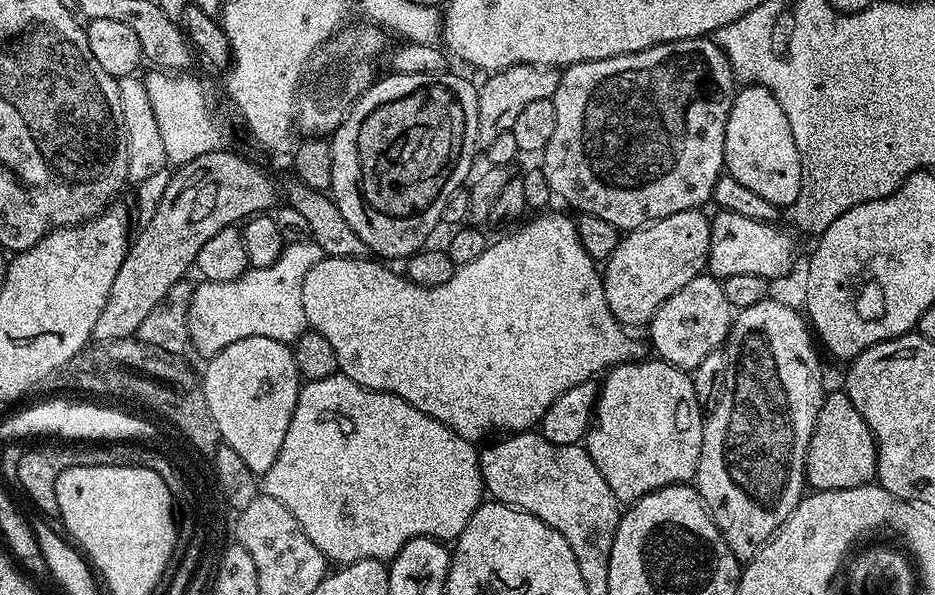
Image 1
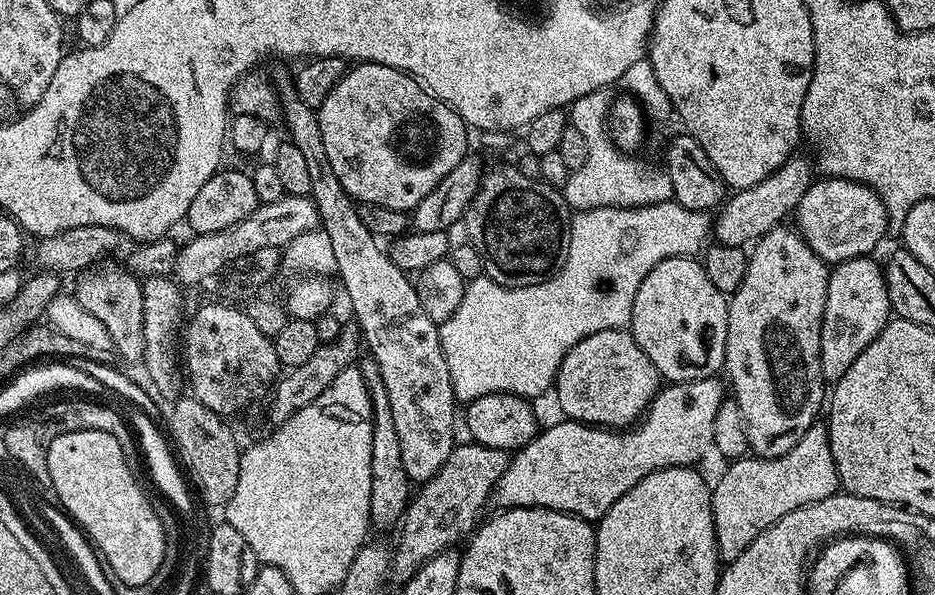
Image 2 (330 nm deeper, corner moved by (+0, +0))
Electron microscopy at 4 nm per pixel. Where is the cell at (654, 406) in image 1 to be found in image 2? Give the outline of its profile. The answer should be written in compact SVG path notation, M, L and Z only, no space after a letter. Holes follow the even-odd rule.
M615 328L614 330L602 330L598 334L590 334L578 342L562 358L562 366L556 375L554 393L556 392L556 404L561 408L563 415L569 420L577 420L583 424L595 424L602 428L624 430L637 423L640 417L647 412L652 405L652 399L662 387L660 371L646 358L642 346L632 337L631 331Z

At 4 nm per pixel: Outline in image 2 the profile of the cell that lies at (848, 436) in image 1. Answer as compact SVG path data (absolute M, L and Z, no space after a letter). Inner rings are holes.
M817 422L798 438L798 442L786 454L776 456L772 460L765 460L755 454L749 455L742 460L733 460L727 465L728 469L717 478L716 484L711 485L712 489L712 517L714 518L714 530L716 541L720 547L721 561L731 562L762 534L778 518L786 518L790 510L798 510L802 506L810 506L814 502L822 502L822 498L830 498L841 491L838 470L834 466L834 454L830 452L830 438L828 437L828 425L824 422Z

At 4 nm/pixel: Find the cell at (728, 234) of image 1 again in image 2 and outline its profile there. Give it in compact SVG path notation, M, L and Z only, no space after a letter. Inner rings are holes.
M837 176L813 179L806 194L802 194L802 202L798 202L794 224L810 250L829 266L859 256L872 256L880 239L890 232L886 206L879 194L870 186Z

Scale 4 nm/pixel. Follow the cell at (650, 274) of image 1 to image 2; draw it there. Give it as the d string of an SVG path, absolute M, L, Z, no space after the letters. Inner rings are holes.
M793 154L782 167L774 170L774 174L762 178L762 182L733 191L725 199L714 216L714 236L719 243L744 248L772 228L781 227L787 221L784 219L795 213L798 202L802 202L802 194L806 194L814 179L813 161L807 155L800 155Z

